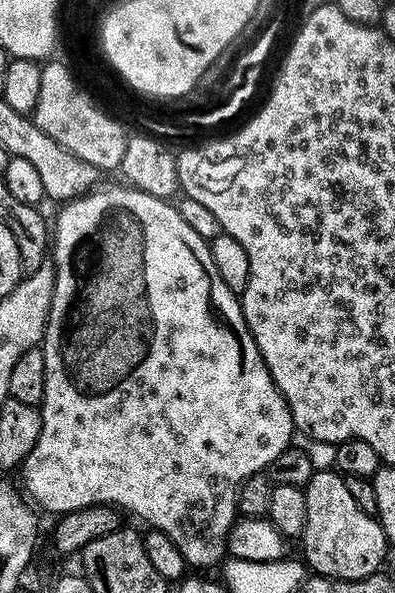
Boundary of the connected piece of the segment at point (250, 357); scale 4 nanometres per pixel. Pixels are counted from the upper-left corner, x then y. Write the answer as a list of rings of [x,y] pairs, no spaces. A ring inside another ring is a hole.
[[[121,183],[114,184],[111,188],[95,187],[86,193],[85,196],[77,196],[75,200],[65,201],[61,205],[62,209],[58,212],[58,228],[56,224],[56,252],[58,248],[58,260],[56,259],[56,324],[58,320],[58,420],[43,419],[42,429],[40,430],[40,438],[36,438],[36,446],[32,446],[32,454],[28,454],[28,458],[20,465],[20,473],[22,472],[21,487],[24,489],[25,495],[43,513],[54,512],[53,514],[61,514],[64,512],[79,512],[85,508],[91,508],[97,504],[108,504],[112,508],[121,510],[123,513],[131,512],[134,516],[139,516],[144,523],[153,531],[168,534],[168,538],[172,538],[172,542],[176,542],[176,550],[180,550],[180,554],[184,554],[187,565],[191,569],[194,568],[214,568],[227,559],[226,537],[229,536],[235,520],[239,519],[238,511],[238,488],[246,481],[249,476],[257,476],[265,473],[272,462],[276,462],[278,455],[288,447],[291,447],[295,434],[294,419],[290,413],[290,408],[286,405],[286,399],[280,394],[280,390],[272,382],[272,374],[268,370],[268,366],[264,362],[264,358],[260,354],[260,350],[256,346],[256,338],[252,338],[252,330],[248,330],[248,322],[244,322],[244,314],[242,313],[242,301],[239,293],[228,290],[228,285],[224,283],[224,278],[220,278],[220,273],[216,271],[216,262],[212,262],[212,250],[210,245],[204,238],[200,238],[200,234],[196,234],[196,230],[188,227],[188,222],[184,222],[184,218],[180,218],[177,207],[170,200],[161,200],[152,194],[144,194],[138,188],[123,186]]]

